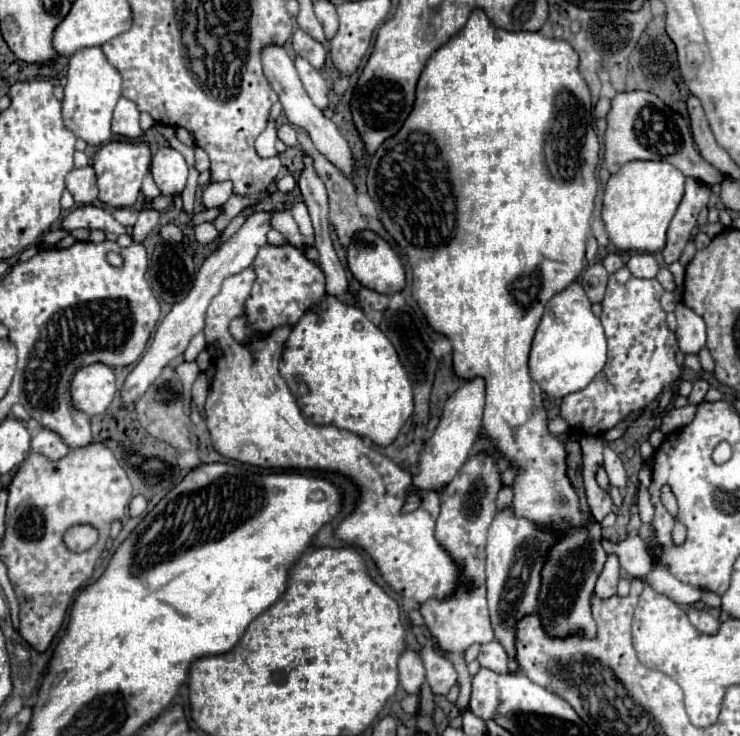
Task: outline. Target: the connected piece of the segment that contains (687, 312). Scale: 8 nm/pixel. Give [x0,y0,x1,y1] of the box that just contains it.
[675,303,707,355]

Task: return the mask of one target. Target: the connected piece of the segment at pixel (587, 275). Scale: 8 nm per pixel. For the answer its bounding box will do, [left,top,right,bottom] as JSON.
[579,263,609,303]

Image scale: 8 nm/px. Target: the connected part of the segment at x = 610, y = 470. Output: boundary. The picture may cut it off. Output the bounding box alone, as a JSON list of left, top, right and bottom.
[605,447,627,491]

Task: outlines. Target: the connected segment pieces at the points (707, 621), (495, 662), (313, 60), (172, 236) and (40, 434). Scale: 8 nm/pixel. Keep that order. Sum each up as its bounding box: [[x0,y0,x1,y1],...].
[[689,609,719,635],[479,641,507,673],[293,29,327,71],[161,223,183,243],[31,427,69,461]]

